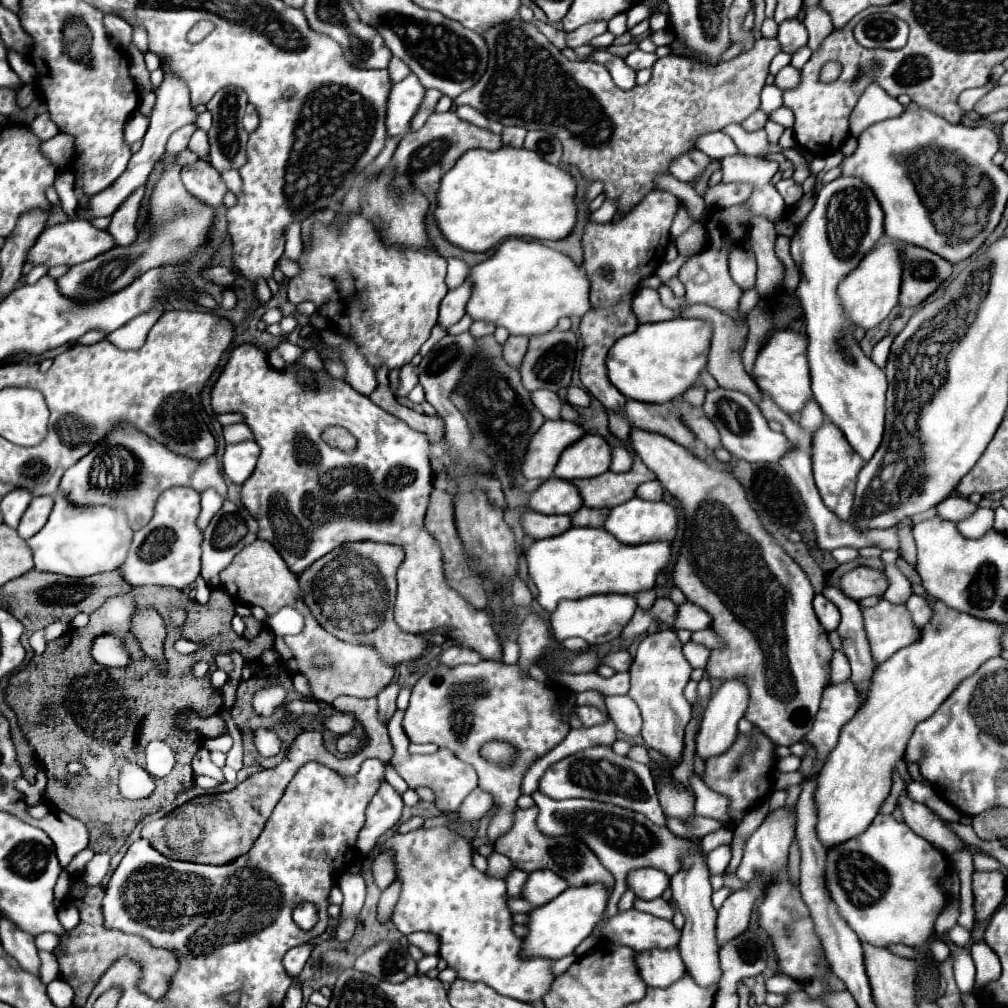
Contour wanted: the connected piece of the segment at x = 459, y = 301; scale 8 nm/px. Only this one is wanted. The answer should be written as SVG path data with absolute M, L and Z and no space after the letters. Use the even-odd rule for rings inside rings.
M465 280L461 286L453 288L447 292L447 296L441 300L441 306L439 306L439 324L443 328L455 324L457 320L461 320L461 316L465 314L465 306L471 298L471 290L473 290L473 284L469 280Z

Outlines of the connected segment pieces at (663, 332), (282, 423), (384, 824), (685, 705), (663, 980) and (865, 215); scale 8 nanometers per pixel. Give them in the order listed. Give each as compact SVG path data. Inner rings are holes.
M673 318L667 322L641 324L637 332L623 336L607 356L609 380L621 394L639 402L663 404L689 390L707 364L713 324L699 318Z
M241 344L237 348L233 348L233 352L229 354L217 382L213 384L211 388L211 406L217 414L223 414L223 412L239 412L245 416L245 424L251 428L253 436L255 436L255 442L261 446L261 456L259 456L259 462L257 462L257 468L255 472L251 474L251 478L243 484L243 490L241 490L241 500L243 504L247 506L247 510L257 518L259 522L259 538L261 540L269 540L277 550L279 554L283 556L283 560L287 562L289 568L293 568L295 574L301 574L307 566L311 566L315 560L319 560L321 556L325 556L327 552L331 552L333 548L345 544L345 542L361 542L361 540L371 540L371 542L387 542L387 544L399 544L405 548L407 556L399 568L399 574L397 574L397 582L399 582L399 588L397 588L397 604L395 604L395 620L397 624L401 626L401 630L405 632L411 632L411 634L419 634L419 632L431 632L435 628L447 628L447 640L453 640L455 646L463 646L463 648L473 648L481 660L503 660L503 654L501 654L501 636L495 632L493 628L493 622L491 618L487 616L485 610L479 610L479 608L473 608L473 604L469 604L459 592L455 592L453 588L449 588L447 580L445 580L445 572L443 572L443 556L441 556L441 548L437 544L437 540L425 530L423 526L423 520L425 520L425 512L427 512L427 506L429 506L429 496L431 496L431 490L433 490L433 468L431 468L431 454L429 454L429 440L423 436L423 432L417 432L413 428L409 428L403 420L395 418L393 414L381 410L379 406L375 406L367 396L355 392L349 384L345 384L343 380L337 380L333 378L329 372L313 372L313 386L305 386L299 376L293 372L293 370L275 370L269 366L269 362L265 360L265 352L261 352L257 346L253 344ZM327 426L343 426L347 428L355 438L357 438L357 448L353 454L347 454L347 452L341 452L339 448L331 448L329 444L325 444L321 440L321 432L323 428Z
M381 780L377 794L367 806L367 822L359 834L357 850L367 856L377 846L379 838L399 822L401 812L403 812L401 796L389 782Z
M659 630L645 636L639 642L637 656L629 670L631 690L629 698L639 706L643 716L641 736L651 750L657 750L667 762L675 762L683 752L683 734L685 726L691 720L691 704L683 696L683 688L689 682L691 666L681 652L681 642L675 630Z
M653 948L653 950L645 950L645 952L637 952L635 966L637 966L637 972L641 974L643 982L647 986L655 986L655 988L671 986L685 972L685 964L679 956L679 948L671 948L671 950Z
M837 178L821 188L817 202L805 222L801 222L791 236L791 256L801 272L801 282L797 286L797 298L805 310L807 322L807 336L809 336L809 368L813 380L813 396L821 406L823 414L841 428L853 450L867 462L873 458L875 450L883 438L883 424L885 424L885 392L887 392L887 378L881 368L877 368L871 358L867 358L853 338L853 322L845 316L841 300L837 296L837 284L857 268L861 258L871 250L877 240L883 236L883 210L877 204L875 194L867 188L859 178Z

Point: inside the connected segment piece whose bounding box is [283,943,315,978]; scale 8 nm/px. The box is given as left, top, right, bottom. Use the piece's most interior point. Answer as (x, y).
(295, 959)

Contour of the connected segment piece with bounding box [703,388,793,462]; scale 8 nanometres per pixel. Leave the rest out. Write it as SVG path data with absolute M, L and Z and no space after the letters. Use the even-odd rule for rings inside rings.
M717 388L709 390L703 402L703 412L713 420L721 434L721 444L727 452L735 454L741 460L747 462L779 462L781 456L793 446L785 434L773 432L767 426L765 416L761 414L759 406L751 402L751 398L739 390L727 390L727 388Z

